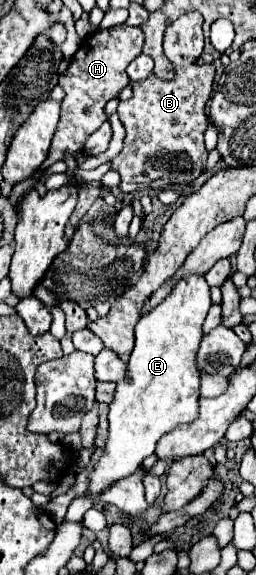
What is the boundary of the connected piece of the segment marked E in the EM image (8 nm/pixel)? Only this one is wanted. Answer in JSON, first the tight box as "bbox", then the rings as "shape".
{"bbox":[88,275,212,493],"shape":[[[184,275],[172,289],[172,295],[168,295],[158,307],[148,311],[136,325],[136,347],[128,361],[128,371],[124,381],[116,383],[116,395],[110,403],[110,435],[104,447],[104,457],[96,465],[94,473],[90,475],[88,491],[98,493],[104,491],[110,483],[128,477],[134,473],[142,461],[148,455],[154,455],[154,447],[158,439],[186,423],[194,423],[198,419],[198,399],[200,399],[200,373],[196,367],[196,351],[202,339],[202,323],[208,315],[212,301],[210,301],[210,287],[204,279],[204,275]]]}

